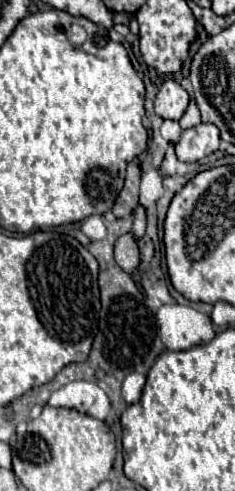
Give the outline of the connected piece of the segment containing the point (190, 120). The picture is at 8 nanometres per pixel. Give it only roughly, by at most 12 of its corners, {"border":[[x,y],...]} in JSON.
{"border":[[190,99],[186,113],[180,119],[180,127],[196,127],[200,123],[194,99]]}

